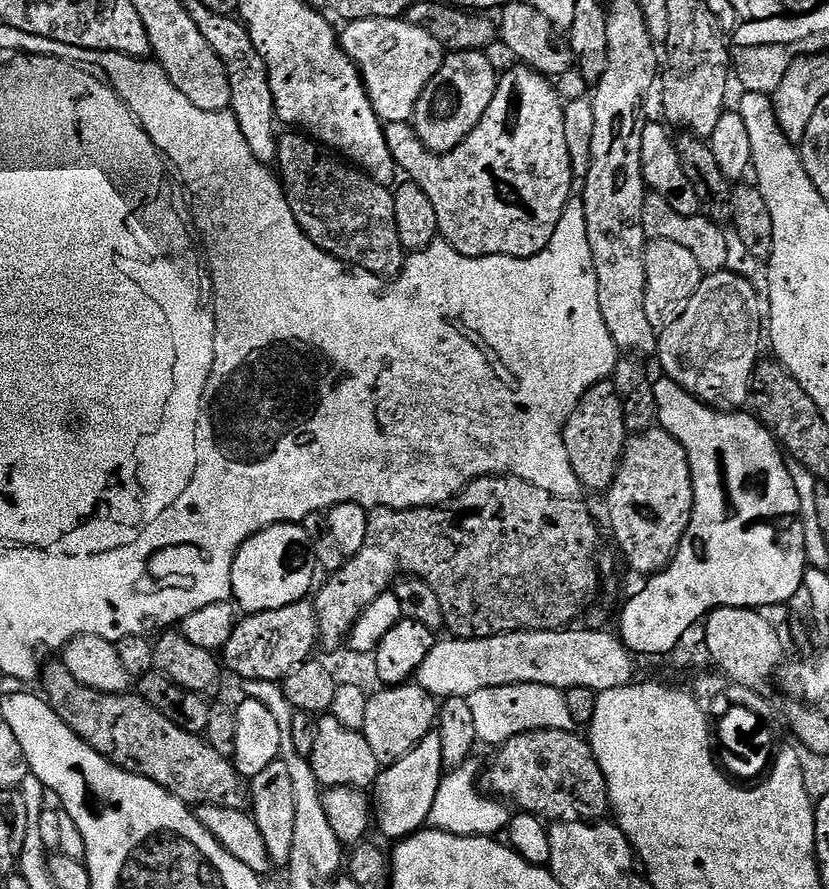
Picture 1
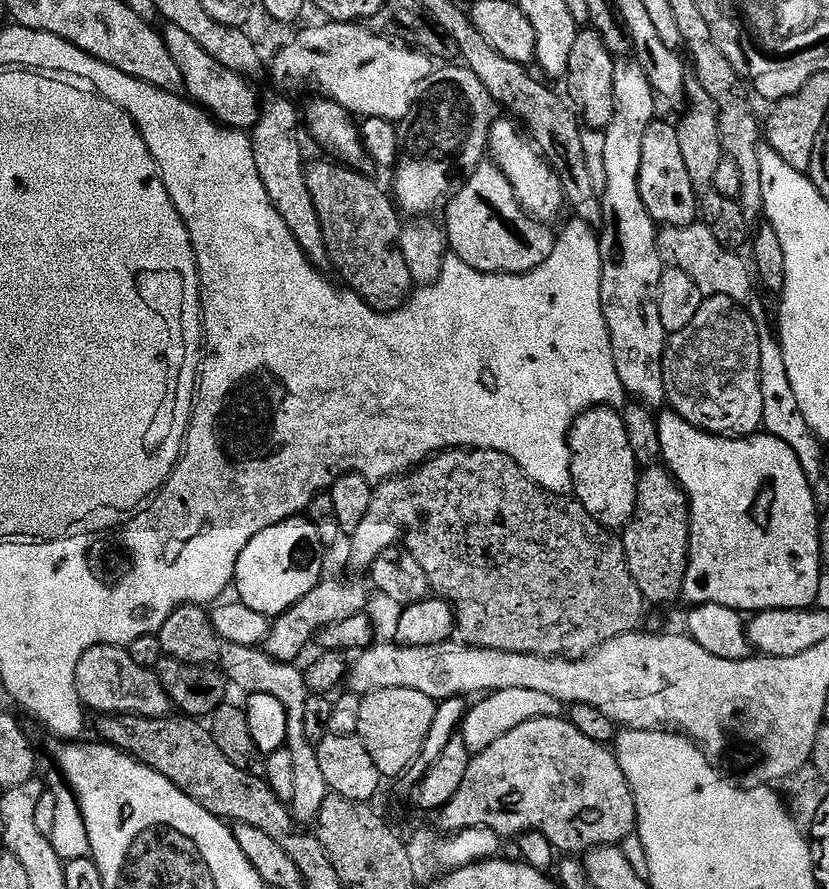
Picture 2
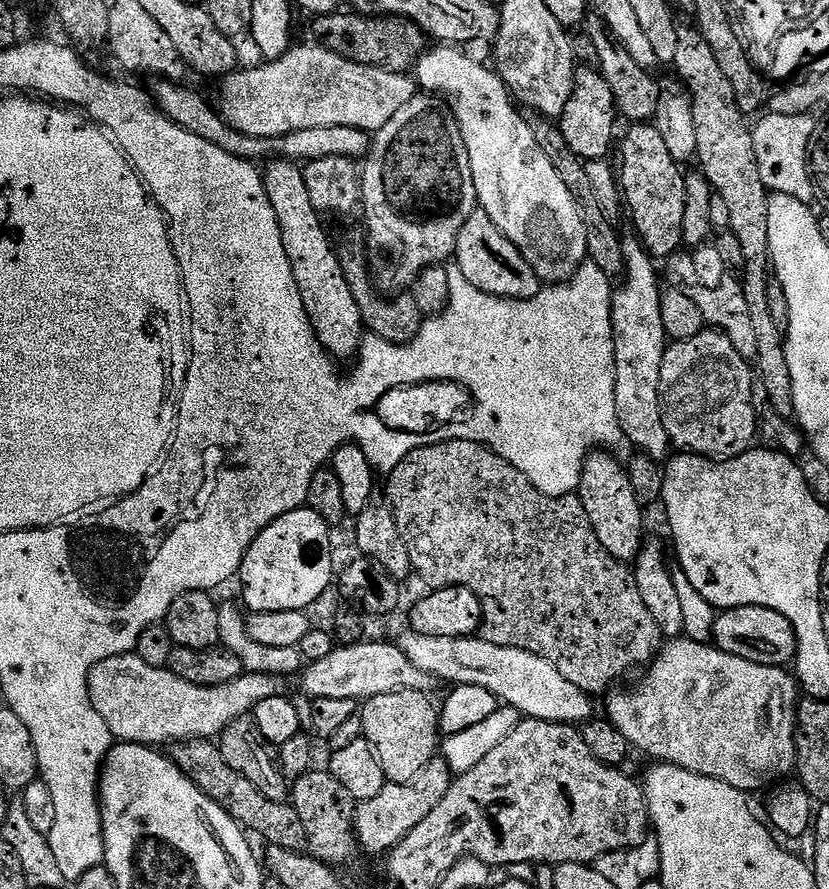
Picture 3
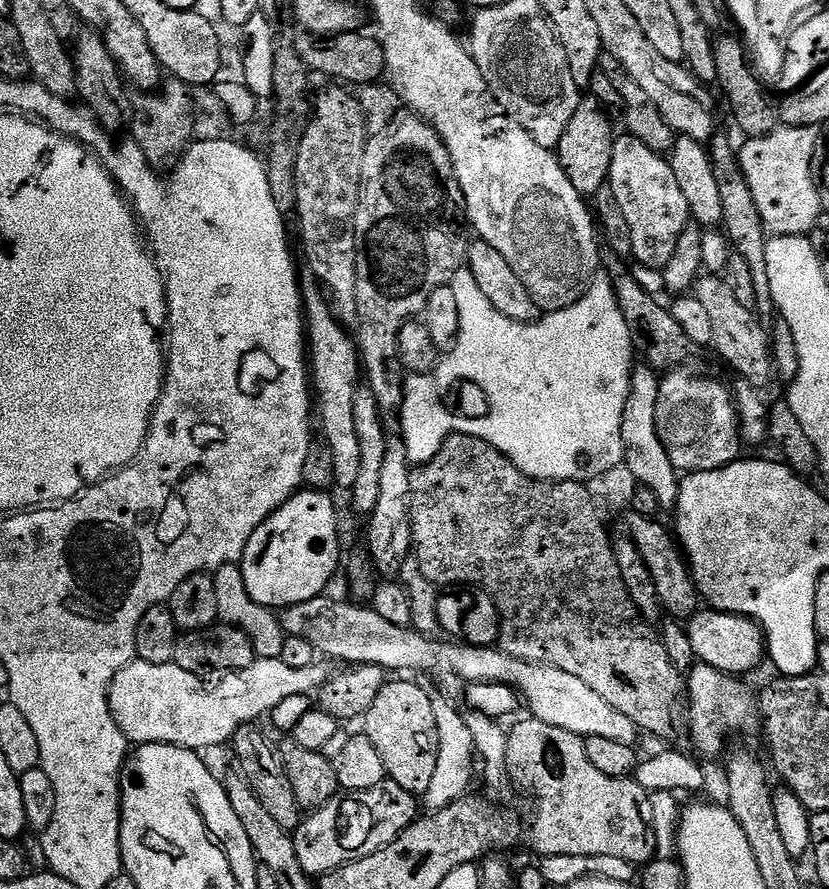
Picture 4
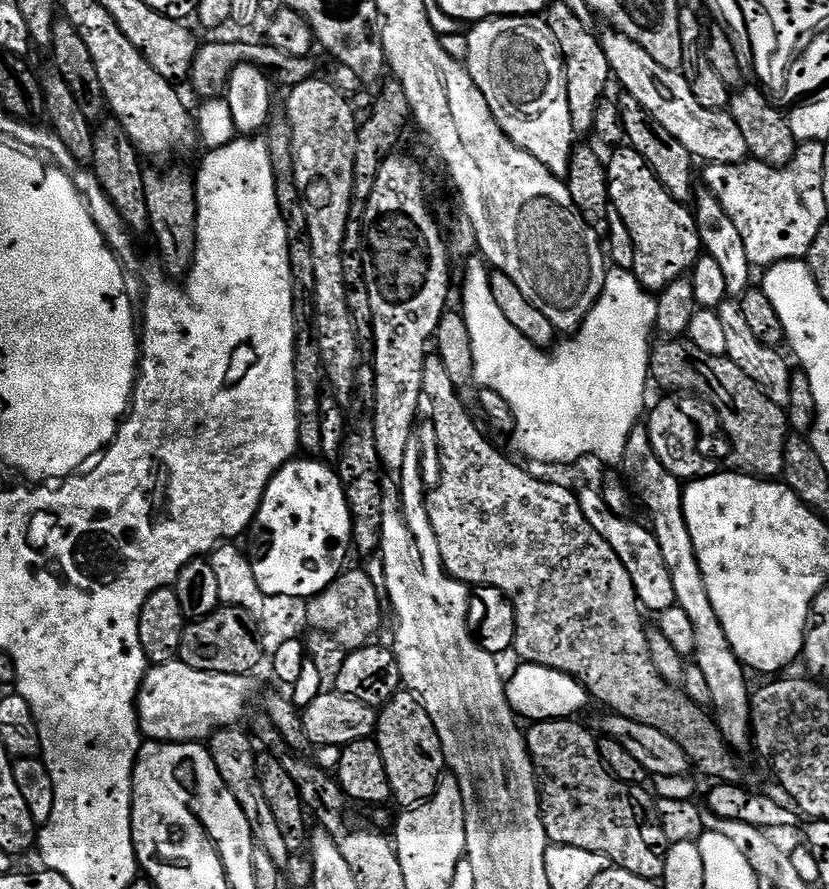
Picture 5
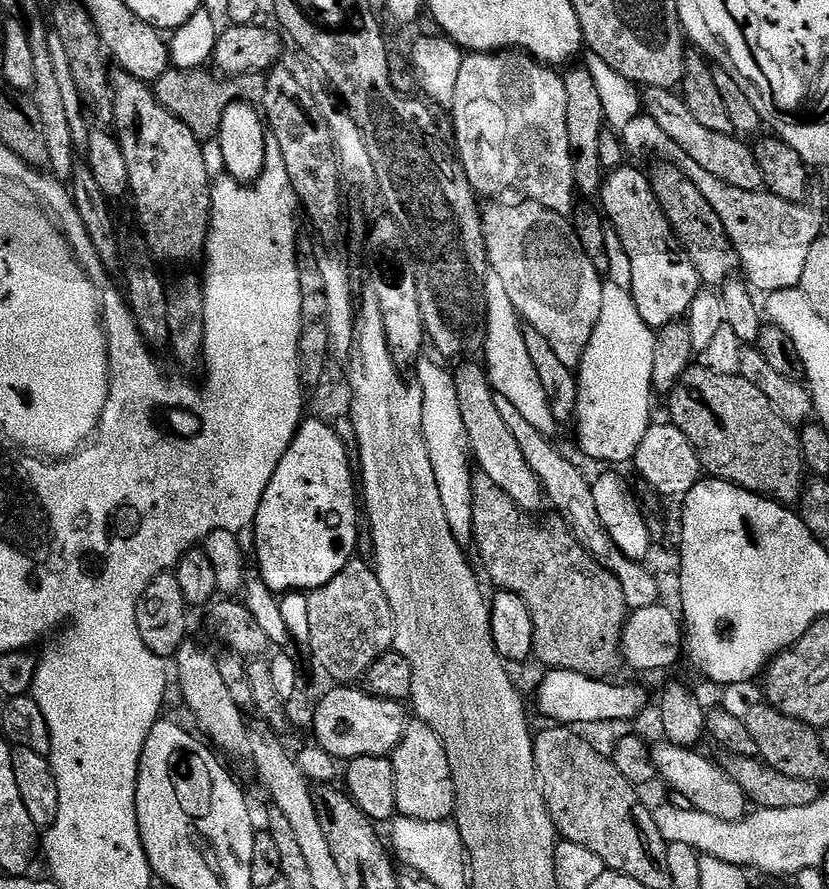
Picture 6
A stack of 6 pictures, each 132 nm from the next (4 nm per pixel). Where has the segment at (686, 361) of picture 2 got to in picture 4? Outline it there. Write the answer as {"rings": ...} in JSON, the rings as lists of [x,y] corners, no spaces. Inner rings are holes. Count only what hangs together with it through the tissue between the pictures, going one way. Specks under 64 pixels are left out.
{"rings":[[[681,366],[669,371],[660,381],[658,390],[658,438],[662,438],[662,446],[666,446],[666,454],[670,454],[670,462],[677,473],[709,472],[725,468],[741,459],[742,441],[740,439],[740,418],[736,410],[734,392],[720,380],[712,376],[699,376],[691,372],[688,366]]]}

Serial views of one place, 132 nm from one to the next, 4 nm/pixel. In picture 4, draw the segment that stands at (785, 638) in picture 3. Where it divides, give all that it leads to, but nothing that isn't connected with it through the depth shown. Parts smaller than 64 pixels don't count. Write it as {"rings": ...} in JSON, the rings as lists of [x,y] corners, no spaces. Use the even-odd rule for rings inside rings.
{"rings":[[[715,610],[697,611],[686,627],[690,646],[694,646],[697,661],[714,666],[714,670],[727,672],[729,676],[743,677],[743,672],[752,672],[766,660],[764,630],[749,616],[739,616],[733,612]]]}

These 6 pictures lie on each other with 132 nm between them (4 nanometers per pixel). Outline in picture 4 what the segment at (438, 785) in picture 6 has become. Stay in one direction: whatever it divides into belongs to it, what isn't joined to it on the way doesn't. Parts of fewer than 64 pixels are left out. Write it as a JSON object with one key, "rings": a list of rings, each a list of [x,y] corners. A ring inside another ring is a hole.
{"rings":[[[395,678],[389,679],[382,686],[378,698],[374,698],[370,710],[362,717],[363,735],[368,736],[370,742],[374,742],[374,747],[378,749],[387,779],[398,782],[402,790],[410,790],[417,794],[430,790],[434,769],[438,767],[438,718],[434,718],[432,696],[422,685],[423,683],[420,682],[400,682]]]}

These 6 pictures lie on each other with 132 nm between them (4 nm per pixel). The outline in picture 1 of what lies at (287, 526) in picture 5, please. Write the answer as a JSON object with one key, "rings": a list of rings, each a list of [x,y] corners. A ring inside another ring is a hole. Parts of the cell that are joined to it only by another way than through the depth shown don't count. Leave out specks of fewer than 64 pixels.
{"rings":[[[302,530],[260,531],[240,547],[234,566],[231,567],[231,588],[235,603],[241,611],[248,614],[262,613],[266,610],[282,609],[296,601],[305,599],[309,594],[316,574],[322,570],[322,562],[317,558],[309,535]]]}

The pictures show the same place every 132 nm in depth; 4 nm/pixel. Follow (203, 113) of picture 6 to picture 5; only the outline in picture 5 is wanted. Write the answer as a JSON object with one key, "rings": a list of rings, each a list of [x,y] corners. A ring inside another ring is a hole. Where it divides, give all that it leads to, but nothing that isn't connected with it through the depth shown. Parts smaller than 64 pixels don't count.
{"rings":[[[201,43],[196,50],[196,58],[192,63],[190,85],[200,98],[219,97],[228,87],[228,79],[232,71],[240,64],[253,64],[268,75],[269,81],[278,83],[284,90],[298,87],[302,82],[313,79],[311,59],[308,56],[291,56],[279,52],[273,44],[204,44]]]}

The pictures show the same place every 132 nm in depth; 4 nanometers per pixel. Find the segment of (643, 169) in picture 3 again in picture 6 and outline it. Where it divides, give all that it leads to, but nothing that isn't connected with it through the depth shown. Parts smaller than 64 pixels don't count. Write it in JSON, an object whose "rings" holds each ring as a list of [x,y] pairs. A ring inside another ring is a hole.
{"rings":[[[615,167],[605,175],[598,204],[607,223],[622,238],[622,246],[626,246],[626,255],[630,257],[634,306],[638,306],[638,314],[642,314],[646,326],[659,330],[687,317],[690,302],[699,294],[702,281],[666,214],[662,214],[662,206],[658,206],[649,173],[628,167]]]}

